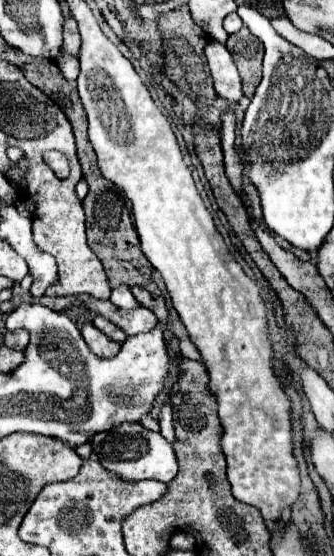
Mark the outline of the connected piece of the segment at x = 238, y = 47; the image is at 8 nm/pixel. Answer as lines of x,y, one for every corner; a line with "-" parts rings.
241,27
237,33
229,35
227,49
235,59
243,81
243,95
251,99
255,87
261,81
261,61
263,61
263,43
251,35
247,27

